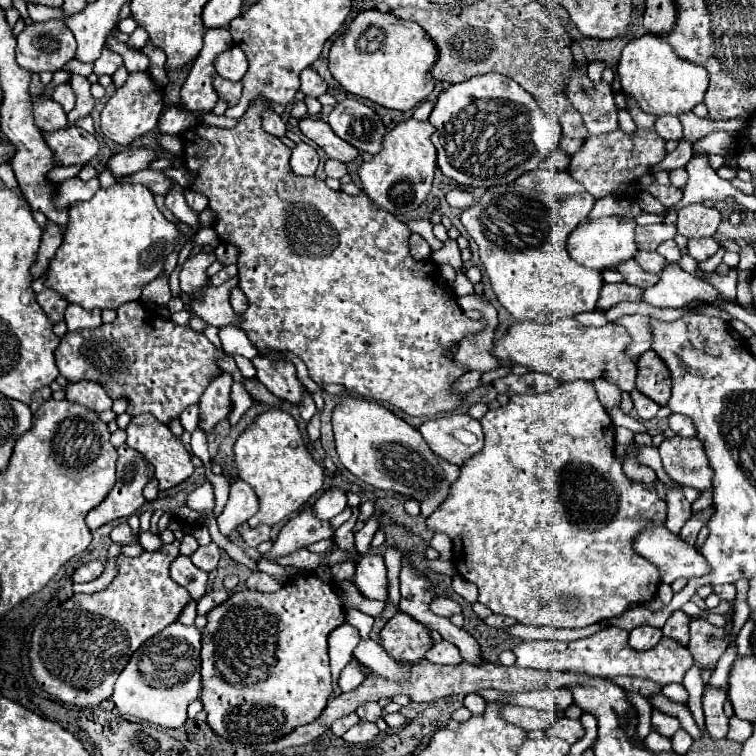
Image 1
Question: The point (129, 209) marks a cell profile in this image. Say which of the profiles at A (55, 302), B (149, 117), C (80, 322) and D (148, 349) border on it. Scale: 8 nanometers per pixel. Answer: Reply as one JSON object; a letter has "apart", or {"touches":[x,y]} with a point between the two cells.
{"A":{"touches":[54,291]},"B":"apart","C":{"touches":[85,308]},"D":{"touches":[129,301]}}

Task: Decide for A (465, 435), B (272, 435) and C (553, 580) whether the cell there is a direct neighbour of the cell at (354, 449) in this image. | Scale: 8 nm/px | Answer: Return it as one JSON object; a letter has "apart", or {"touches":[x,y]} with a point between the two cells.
{"A":{"touches":[435,452]},"B":"apart","C":{"touches":[447,494]}}

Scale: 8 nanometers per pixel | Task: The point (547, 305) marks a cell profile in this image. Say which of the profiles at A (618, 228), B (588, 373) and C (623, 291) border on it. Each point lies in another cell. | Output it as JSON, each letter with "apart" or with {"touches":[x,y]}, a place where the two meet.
{"A":{"touches":[574,259]},"B":{"touches":[530,320]},"C":{"touches":[598,295]}}

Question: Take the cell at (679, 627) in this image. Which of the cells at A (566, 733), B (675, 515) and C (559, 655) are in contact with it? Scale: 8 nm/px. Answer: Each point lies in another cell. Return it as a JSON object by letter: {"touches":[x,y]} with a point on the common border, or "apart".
{"A":"apart","B":"apart","C":{"touches":[676,640]}}

